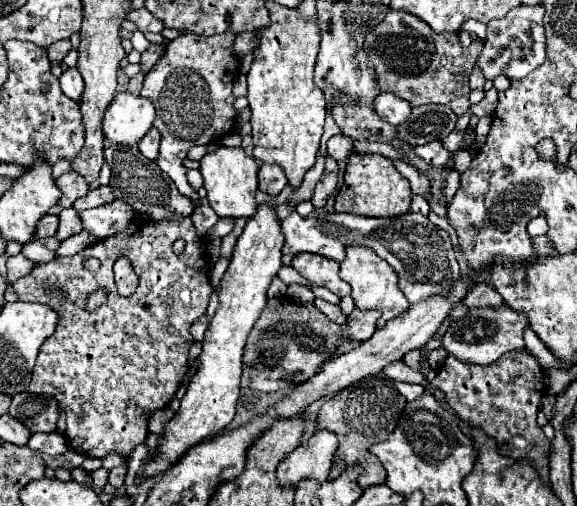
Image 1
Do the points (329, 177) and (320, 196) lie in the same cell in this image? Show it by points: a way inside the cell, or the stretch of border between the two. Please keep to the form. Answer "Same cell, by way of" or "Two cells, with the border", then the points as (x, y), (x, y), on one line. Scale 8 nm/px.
Same cell, by way of (321, 194)

